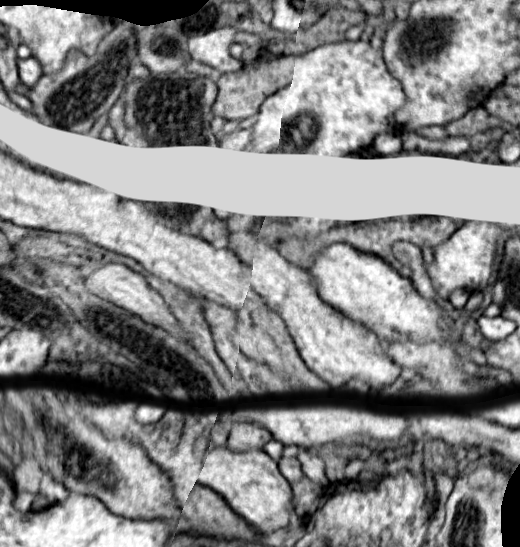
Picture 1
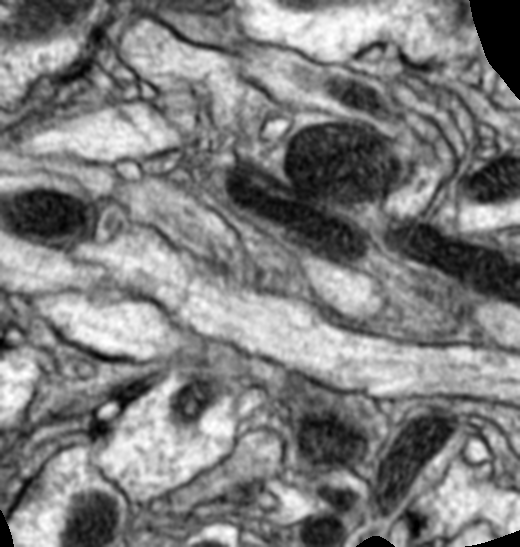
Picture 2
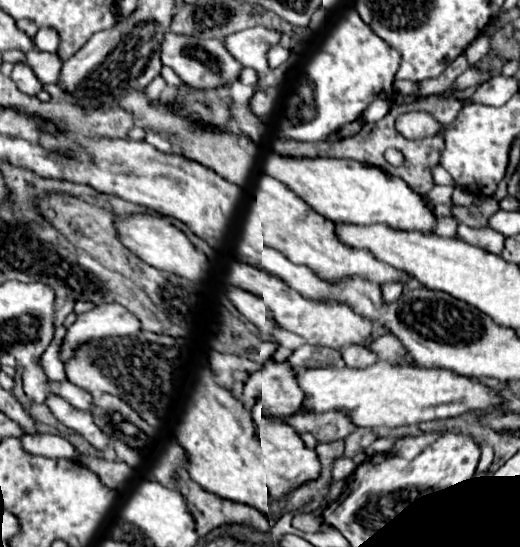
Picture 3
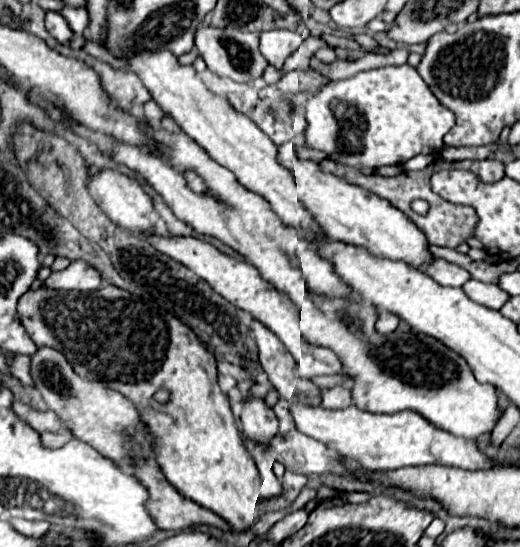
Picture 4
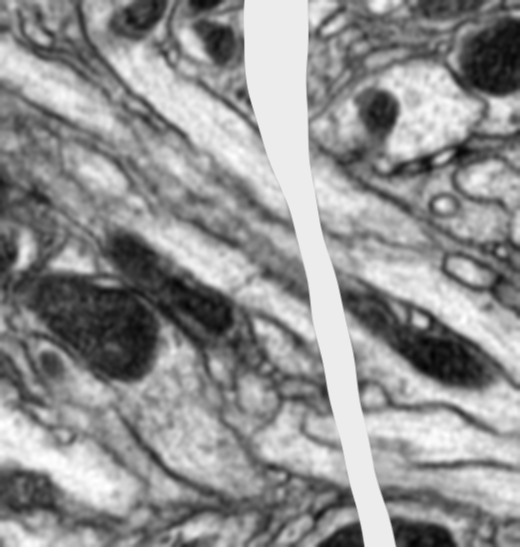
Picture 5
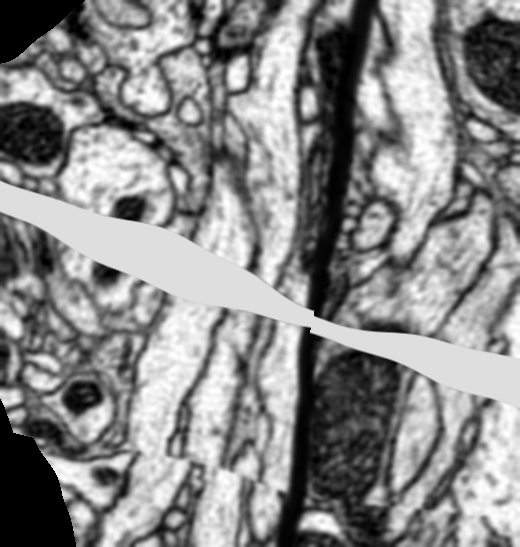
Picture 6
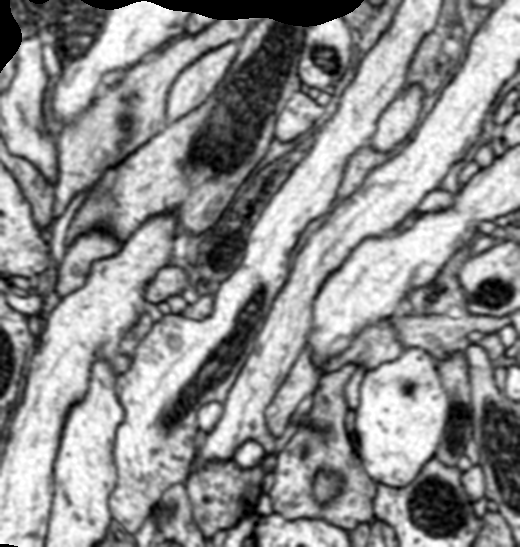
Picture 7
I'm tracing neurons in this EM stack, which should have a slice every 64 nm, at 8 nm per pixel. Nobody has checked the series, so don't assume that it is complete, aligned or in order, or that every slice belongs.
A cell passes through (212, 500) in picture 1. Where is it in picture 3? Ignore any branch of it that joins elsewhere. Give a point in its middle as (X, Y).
(210, 510)

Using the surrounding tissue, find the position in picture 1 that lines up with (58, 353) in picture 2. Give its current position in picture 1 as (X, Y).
(418, 270)

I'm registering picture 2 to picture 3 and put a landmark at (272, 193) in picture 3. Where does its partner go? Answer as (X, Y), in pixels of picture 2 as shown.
(204, 319)

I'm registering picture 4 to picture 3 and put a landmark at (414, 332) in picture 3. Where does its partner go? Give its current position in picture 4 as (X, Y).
(393, 377)

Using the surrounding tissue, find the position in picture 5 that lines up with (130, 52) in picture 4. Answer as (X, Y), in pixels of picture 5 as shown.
(105, 48)

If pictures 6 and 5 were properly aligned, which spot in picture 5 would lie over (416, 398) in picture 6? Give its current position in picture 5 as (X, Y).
(86, 378)

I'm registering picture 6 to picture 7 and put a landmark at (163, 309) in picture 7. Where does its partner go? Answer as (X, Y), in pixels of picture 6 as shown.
(352, 205)

